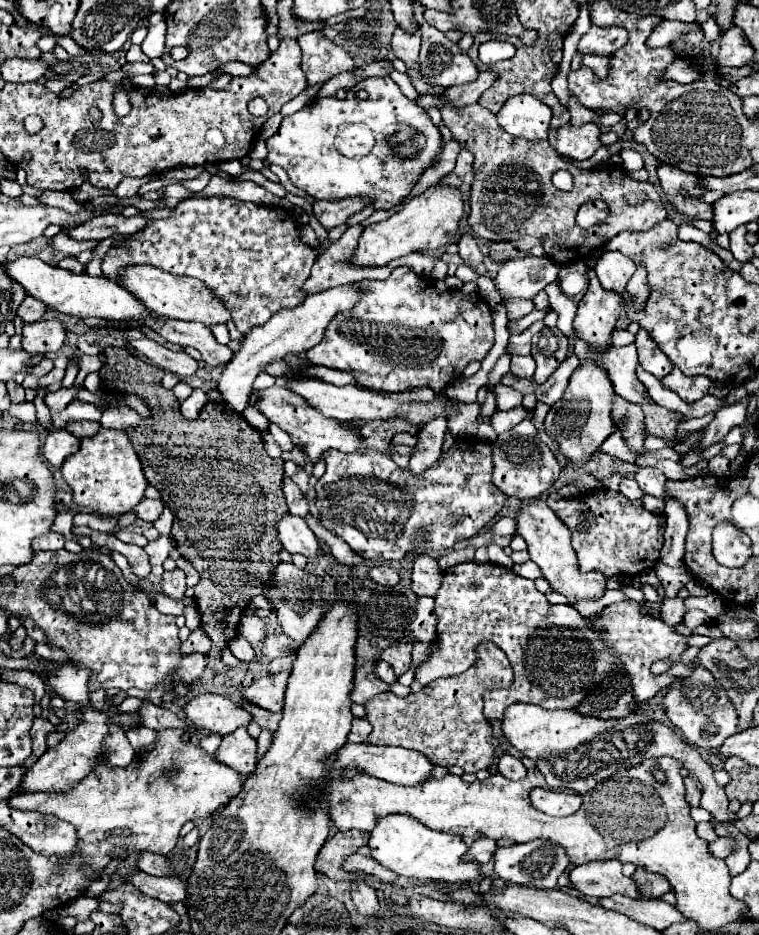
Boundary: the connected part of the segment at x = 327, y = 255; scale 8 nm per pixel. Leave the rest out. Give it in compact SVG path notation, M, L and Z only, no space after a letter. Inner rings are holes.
M349 225L343 237L333 243L323 255L317 257L311 277L305 281L305 291L319 293L349 281L363 281L363 279L385 279L391 275L393 265L401 263L391 263L391 267L377 267L377 269L353 269L349 267L347 259L351 257L353 249L357 247L357 237L363 231L363 225Z

